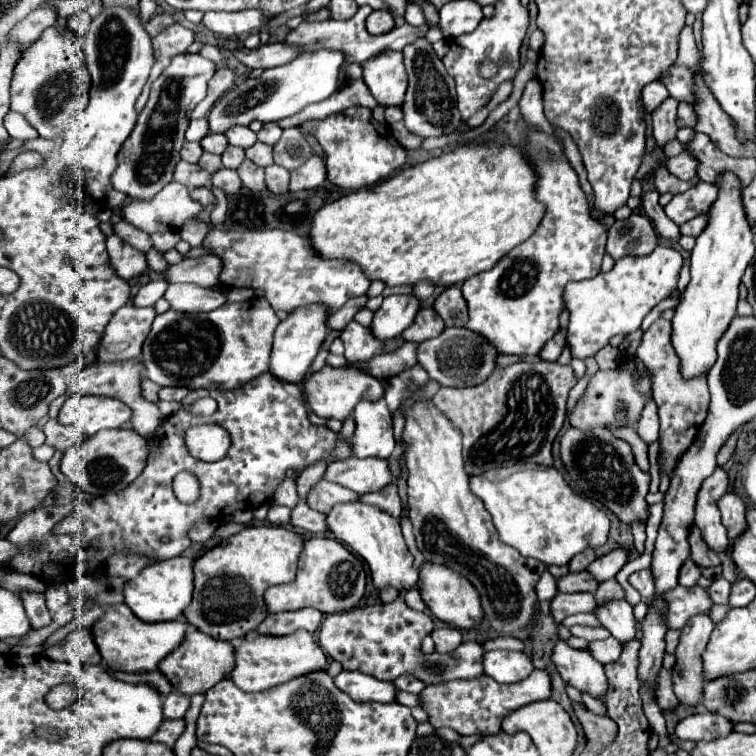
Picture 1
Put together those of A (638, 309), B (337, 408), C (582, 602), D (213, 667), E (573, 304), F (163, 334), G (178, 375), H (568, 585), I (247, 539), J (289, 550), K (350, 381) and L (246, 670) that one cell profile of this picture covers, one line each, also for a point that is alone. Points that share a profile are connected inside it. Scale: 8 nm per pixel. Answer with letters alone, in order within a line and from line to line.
A E
B K
C
D
F G
H
I J
L

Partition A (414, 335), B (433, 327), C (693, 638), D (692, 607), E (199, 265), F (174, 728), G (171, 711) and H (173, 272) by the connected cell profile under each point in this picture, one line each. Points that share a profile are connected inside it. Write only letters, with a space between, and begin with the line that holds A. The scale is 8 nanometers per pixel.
A B
C
D
E H
F
G

